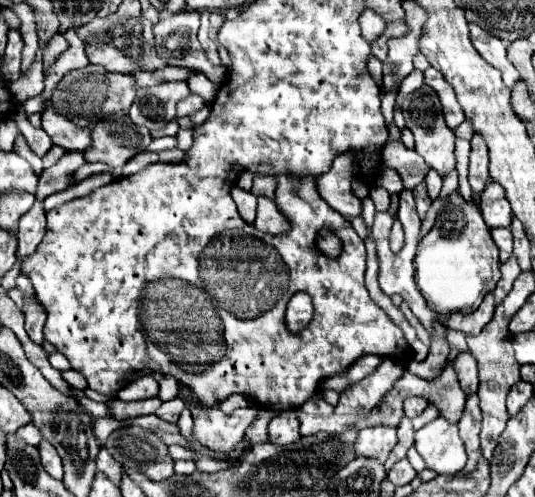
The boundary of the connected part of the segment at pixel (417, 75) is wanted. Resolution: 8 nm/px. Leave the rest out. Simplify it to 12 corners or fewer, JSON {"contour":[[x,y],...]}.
{"contour":[[413,70],[399,86],[397,106],[423,86],[423,72]]}

